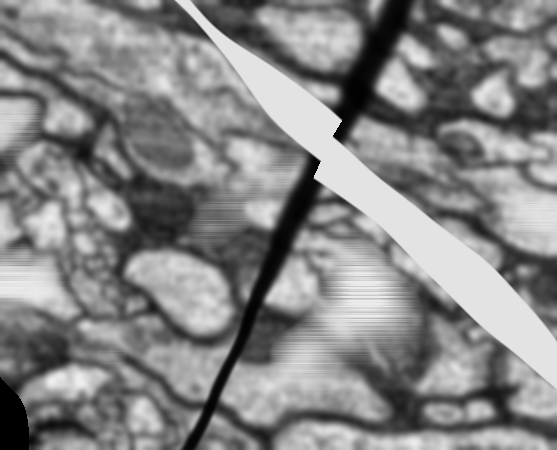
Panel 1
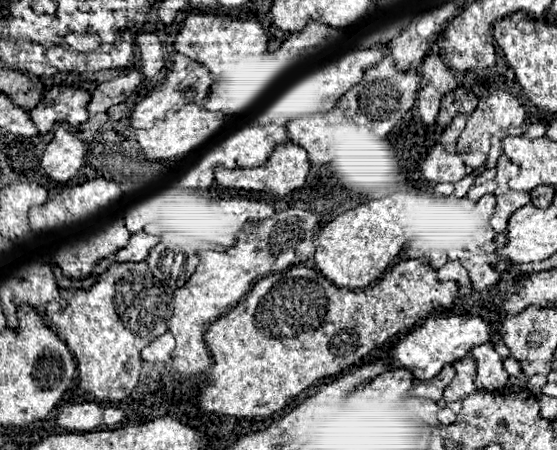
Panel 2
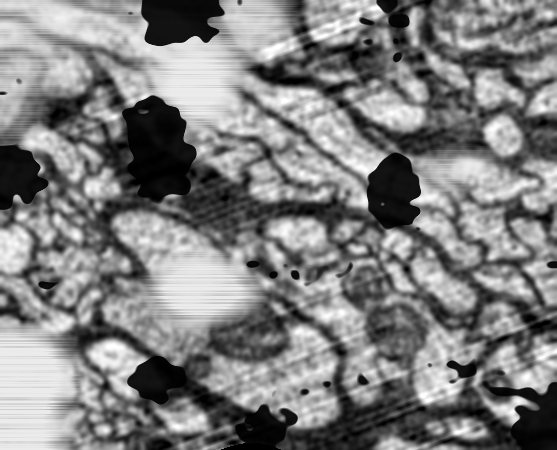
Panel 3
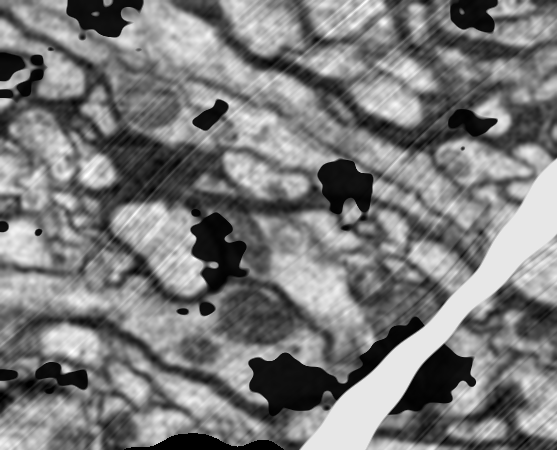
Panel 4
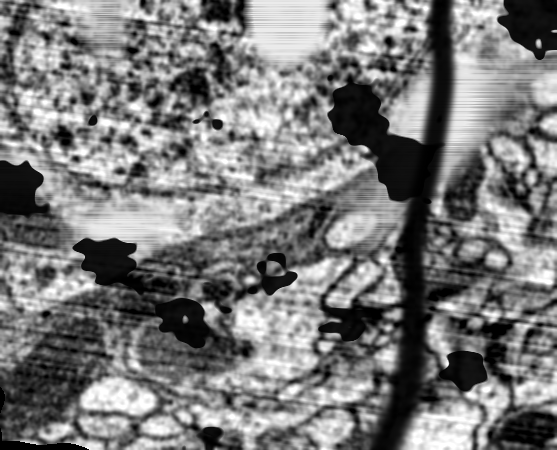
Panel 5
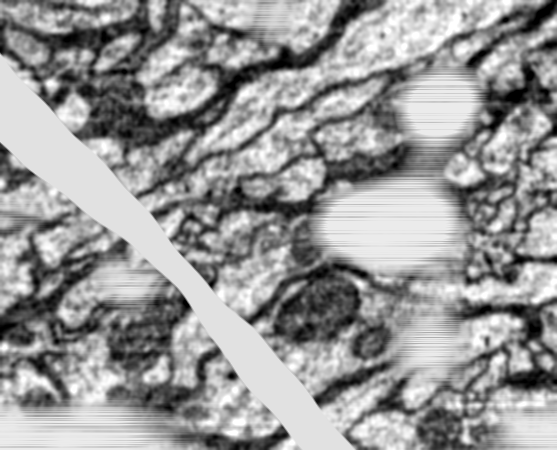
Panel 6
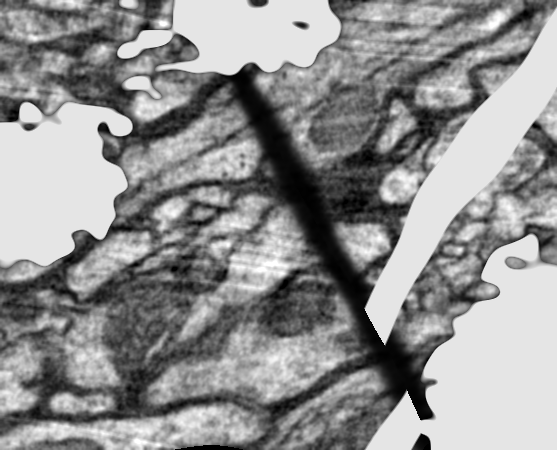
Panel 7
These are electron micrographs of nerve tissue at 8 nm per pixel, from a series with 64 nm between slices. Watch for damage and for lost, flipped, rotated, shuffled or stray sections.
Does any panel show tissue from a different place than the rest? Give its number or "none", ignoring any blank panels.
5

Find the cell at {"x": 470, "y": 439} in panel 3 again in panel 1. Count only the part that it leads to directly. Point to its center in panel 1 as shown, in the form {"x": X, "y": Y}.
{"x": 481, "y": 410}

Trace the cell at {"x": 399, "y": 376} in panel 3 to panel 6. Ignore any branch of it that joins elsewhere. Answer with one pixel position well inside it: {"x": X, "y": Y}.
{"x": 157, "y": 376}

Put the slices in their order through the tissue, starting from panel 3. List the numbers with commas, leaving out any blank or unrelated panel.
3, 2, 6, 4, 7, 1

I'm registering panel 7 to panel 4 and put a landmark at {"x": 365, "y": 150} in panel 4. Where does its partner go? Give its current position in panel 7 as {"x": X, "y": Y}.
{"x": 193, "y": 140}

